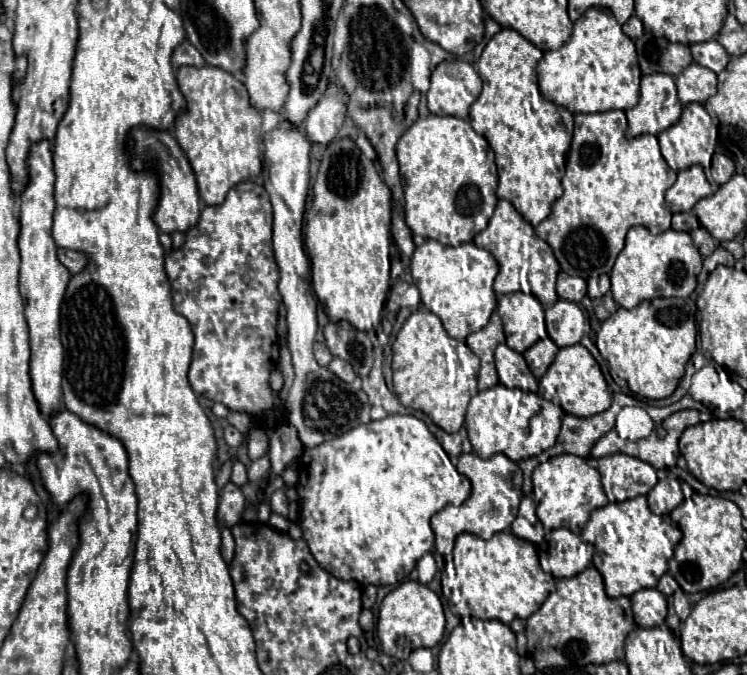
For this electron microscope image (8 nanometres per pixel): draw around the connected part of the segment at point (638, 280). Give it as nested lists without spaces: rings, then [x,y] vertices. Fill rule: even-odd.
[[[633,226],[627,232],[625,248],[621,250],[611,270],[611,294],[623,308],[635,308],[643,300],[651,298],[687,298],[697,286],[697,274],[701,272],[701,254],[693,246],[687,232],[667,230],[653,236],[643,226]]]

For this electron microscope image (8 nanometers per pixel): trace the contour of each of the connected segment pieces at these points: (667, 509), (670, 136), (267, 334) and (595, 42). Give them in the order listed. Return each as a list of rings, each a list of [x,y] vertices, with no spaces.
[[[665,478],[657,482],[657,488],[647,494],[649,508],[655,514],[671,514],[673,508],[677,508],[683,502],[681,484],[677,478]]]
[[[687,104],[677,124],[659,135],[661,154],[674,171],[693,164],[712,166],[713,148],[709,144],[711,116],[703,104]]]
[[[243,182],[229,190],[221,206],[205,206],[199,222],[189,228],[181,248],[171,250],[165,258],[165,272],[171,278],[173,306],[183,314],[195,334],[193,362],[189,368],[189,384],[197,394],[221,402],[231,410],[249,412],[257,422],[271,422],[275,418],[275,400],[271,392],[269,374],[279,362],[277,344],[277,310],[281,296],[277,292],[279,268],[271,248],[273,208],[267,192],[253,182]]]
[[[589,8],[575,22],[571,40],[567,44],[563,44],[559,50],[545,52],[545,56],[539,60],[537,76],[539,76],[541,94],[547,100],[567,108],[571,114],[577,114],[577,112],[605,112],[605,110],[629,110],[639,102],[641,70],[639,70],[639,64],[637,64],[635,44],[629,36],[623,34],[621,26],[617,24],[615,16],[609,10]]]

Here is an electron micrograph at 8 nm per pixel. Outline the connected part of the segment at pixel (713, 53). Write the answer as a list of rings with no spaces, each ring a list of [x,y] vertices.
[[[717,40],[693,44],[691,54],[693,54],[693,60],[697,64],[701,64],[701,66],[713,70],[713,72],[721,72],[729,62],[729,54],[725,52],[725,48]]]

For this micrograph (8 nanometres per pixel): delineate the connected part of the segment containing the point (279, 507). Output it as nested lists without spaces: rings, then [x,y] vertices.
[[[277,490],[273,496],[271,496],[271,510],[275,512],[275,514],[279,514],[279,516],[283,516],[283,518],[287,518],[287,498],[285,498],[285,494],[281,492],[281,490]]]

